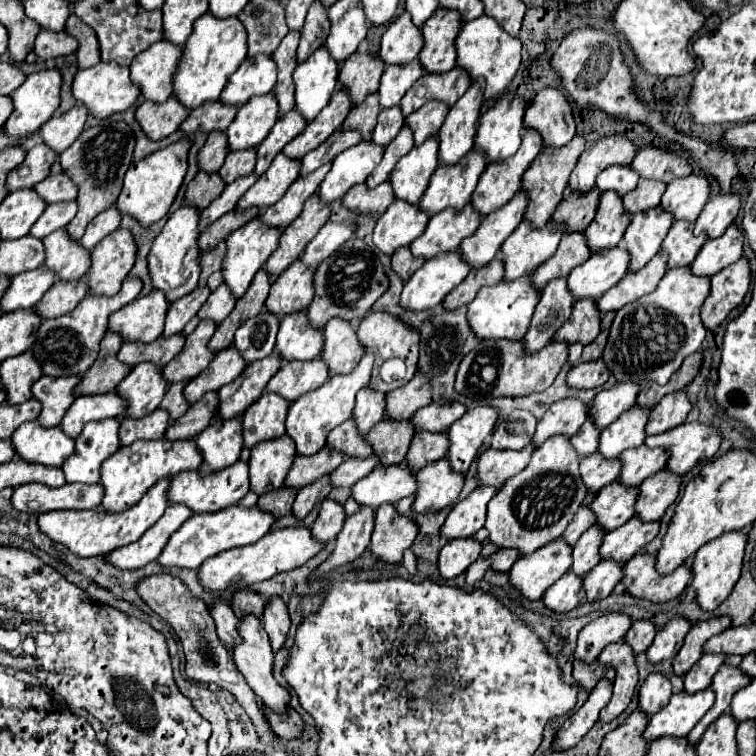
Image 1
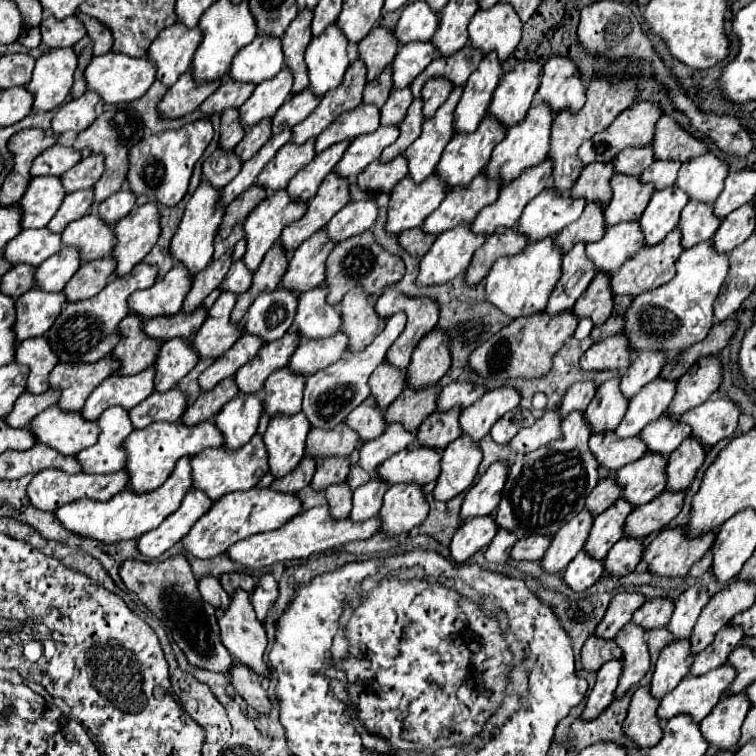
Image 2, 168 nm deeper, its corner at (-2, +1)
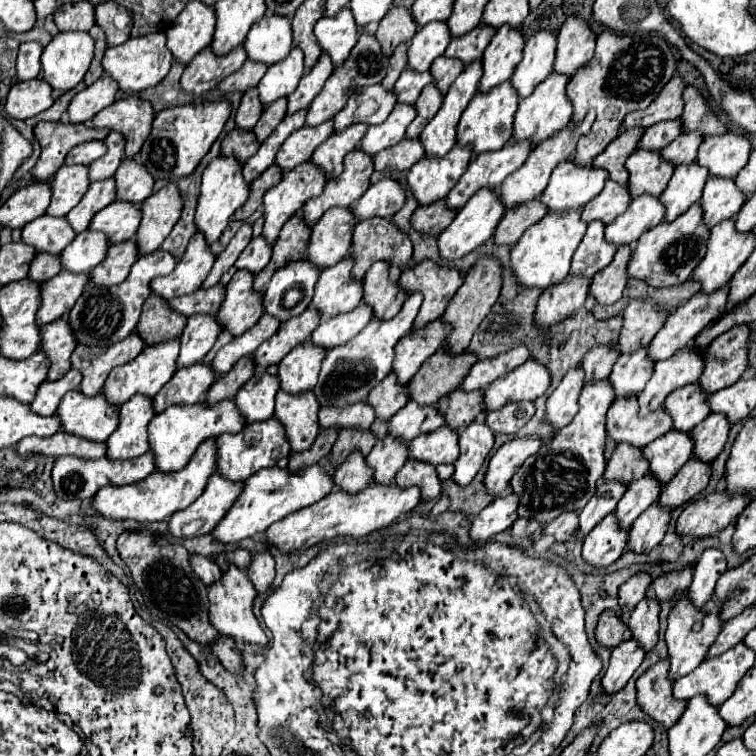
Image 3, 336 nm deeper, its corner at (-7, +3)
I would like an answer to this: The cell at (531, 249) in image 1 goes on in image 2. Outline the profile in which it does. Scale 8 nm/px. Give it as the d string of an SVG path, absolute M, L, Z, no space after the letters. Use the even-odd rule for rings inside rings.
M548 186L524 208L518 230L528 238L528 242L556 236L570 222L578 220L584 206L586 200L570 200L570 196L554 192L554 186Z

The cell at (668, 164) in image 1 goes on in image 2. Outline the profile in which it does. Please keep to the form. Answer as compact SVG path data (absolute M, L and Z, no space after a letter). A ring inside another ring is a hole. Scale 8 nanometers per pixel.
M666 114L658 120L652 148L654 148L654 158L680 160L680 162L686 162L688 158L694 158L708 150L708 146L702 140L688 134L674 118Z

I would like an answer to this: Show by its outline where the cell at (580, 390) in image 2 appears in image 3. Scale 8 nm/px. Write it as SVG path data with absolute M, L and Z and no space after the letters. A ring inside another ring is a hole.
M597 346L595 350L591 350L591 354L587 354L587 358L583 360L585 382L589 384L589 382L607 380L617 356L619 356L619 350L609 346Z

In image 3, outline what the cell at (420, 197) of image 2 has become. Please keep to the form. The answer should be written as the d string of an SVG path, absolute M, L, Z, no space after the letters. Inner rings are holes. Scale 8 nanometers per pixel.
M451 148L443 158L423 156L407 174L407 188L419 206L443 200L465 172L471 154Z

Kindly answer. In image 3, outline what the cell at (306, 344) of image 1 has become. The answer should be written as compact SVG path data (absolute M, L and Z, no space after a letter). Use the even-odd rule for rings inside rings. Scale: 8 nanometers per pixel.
M351 258L325 268L315 284L315 294L311 308L315 308L321 318L333 318L339 314L349 314L361 302L361 286L351 278Z

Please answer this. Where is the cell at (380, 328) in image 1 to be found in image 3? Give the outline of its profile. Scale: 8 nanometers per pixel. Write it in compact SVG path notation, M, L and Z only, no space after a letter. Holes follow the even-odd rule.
M425 260L411 270L403 270L399 278L399 288L407 294L421 292L423 304L415 318L413 332L425 328L429 322L443 316L449 300L463 284L463 276L451 268L439 268L435 262Z

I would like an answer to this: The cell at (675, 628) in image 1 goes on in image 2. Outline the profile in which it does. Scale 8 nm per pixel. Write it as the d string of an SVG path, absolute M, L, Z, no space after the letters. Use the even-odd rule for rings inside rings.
M696 584L686 588L680 598L676 600L676 610L672 614L672 620L668 622L668 628L674 638L686 638L690 636L702 608L710 600L708 588L704 584Z

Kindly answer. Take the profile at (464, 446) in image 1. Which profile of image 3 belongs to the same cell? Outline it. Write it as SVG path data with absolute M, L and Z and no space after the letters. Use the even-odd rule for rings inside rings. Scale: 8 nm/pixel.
M527 360L483 390L483 408L489 412L511 402L535 400L545 394L549 382L551 378L547 368L535 360Z

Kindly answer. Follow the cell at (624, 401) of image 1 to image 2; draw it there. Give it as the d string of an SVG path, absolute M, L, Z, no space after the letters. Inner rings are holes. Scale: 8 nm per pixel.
M640 352L628 372L622 376L622 392L626 398L632 398L642 386L652 382L666 362L666 352Z

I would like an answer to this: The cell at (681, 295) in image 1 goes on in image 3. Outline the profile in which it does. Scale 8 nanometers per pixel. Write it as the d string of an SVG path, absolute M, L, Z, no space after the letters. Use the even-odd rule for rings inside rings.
M733 220L719 222L719 226L713 226L711 228L711 236L707 240L707 254L705 254L705 258L699 262L699 266L693 270L693 274L689 278L689 280L701 284L697 294L713 294L719 288L723 288L733 278L733 274L743 266L743 262L749 258L751 250L755 250L753 232L739 234L735 230L735 226L733 226Z

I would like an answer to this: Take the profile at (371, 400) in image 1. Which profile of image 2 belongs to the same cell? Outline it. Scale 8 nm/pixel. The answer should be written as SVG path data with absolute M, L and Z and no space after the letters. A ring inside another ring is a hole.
M386 360L370 376L372 396L376 398L376 404L384 410L400 396L404 386L406 386L406 370L398 372L398 368L390 368Z

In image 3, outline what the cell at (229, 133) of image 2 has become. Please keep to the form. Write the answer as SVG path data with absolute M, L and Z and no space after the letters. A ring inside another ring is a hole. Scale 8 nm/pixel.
M247 90L247 94L243 94L241 104L239 104L239 108L237 108L235 124L237 124L239 130L243 130L243 132L253 130L253 126L257 124L261 112L263 112L263 104L259 102L257 90Z

